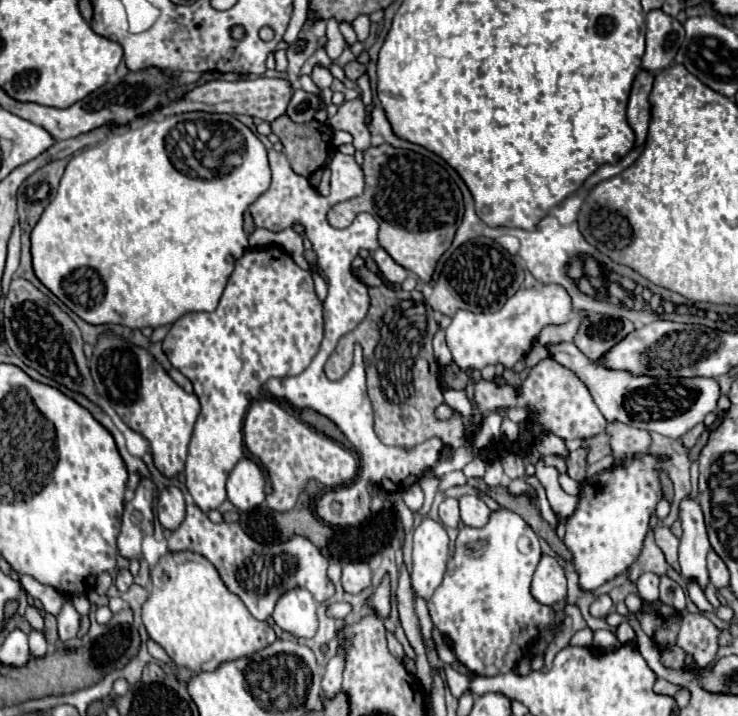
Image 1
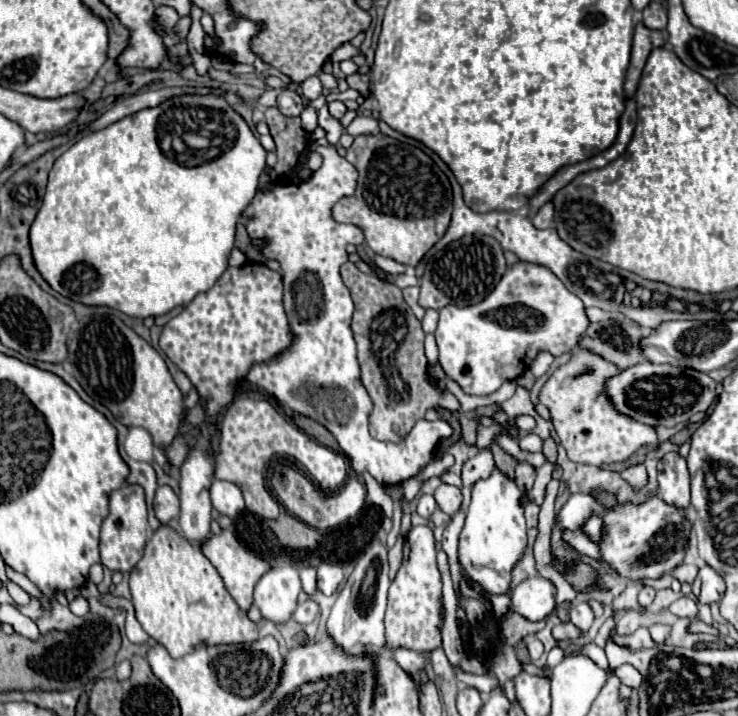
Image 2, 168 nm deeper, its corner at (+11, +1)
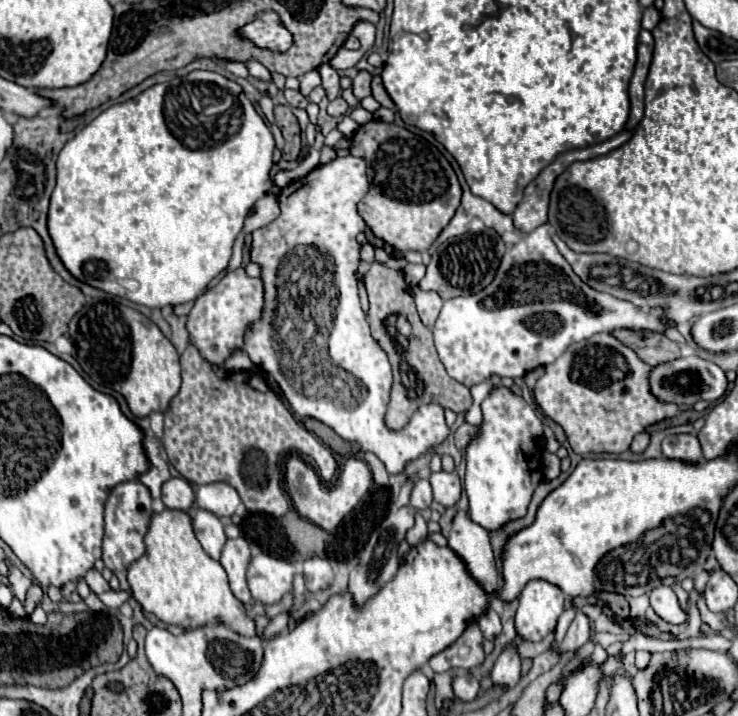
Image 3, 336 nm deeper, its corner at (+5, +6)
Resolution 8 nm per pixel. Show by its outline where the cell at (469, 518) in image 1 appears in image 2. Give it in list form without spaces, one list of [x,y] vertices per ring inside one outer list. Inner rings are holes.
[[[442,483],[442,485],[438,485],[438,489],[434,491],[434,499],[436,499],[438,507],[440,507],[444,513],[448,513],[448,515],[452,517],[452,515],[460,509],[462,493],[460,493],[458,487]]]

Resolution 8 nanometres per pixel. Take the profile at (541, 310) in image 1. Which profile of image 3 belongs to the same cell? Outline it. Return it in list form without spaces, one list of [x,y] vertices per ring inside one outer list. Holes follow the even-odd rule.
[[[548,222],[538,226],[506,250],[494,282],[482,292],[444,302],[432,332],[442,364],[460,384],[472,388],[492,374],[500,378],[524,376],[538,366],[552,364],[570,344],[598,332],[614,328],[664,332],[660,318],[584,284],[558,252],[548,228]]]

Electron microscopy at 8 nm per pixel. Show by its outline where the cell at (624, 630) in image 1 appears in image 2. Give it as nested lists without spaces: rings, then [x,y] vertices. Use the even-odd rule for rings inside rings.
[[[683,597],[672,603],[668,610],[681,618],[693,618],[698,613],[698,606],[695,601],[687,597]]]

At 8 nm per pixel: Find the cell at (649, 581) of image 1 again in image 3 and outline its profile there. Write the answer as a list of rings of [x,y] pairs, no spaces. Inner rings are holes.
[[[658,586],[650,592],[650,606],[656,610],[656,614],[660,618],[664,618],[666,622],[672,624],[680,624],[684,622],[684,612],[680,610],[680,604],[672,592],[670,586]]]

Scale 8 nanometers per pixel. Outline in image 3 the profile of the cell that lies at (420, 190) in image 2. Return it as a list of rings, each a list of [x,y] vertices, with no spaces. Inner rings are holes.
[[[372,120],[360,126],[352,138],[350,154],[366,162],[368,180],[370,180],[368,194],[358,202],[358,214],[370,226],[374,236],[382,238],[394,250],[400,250],[400,252],[428,250],[432,242],[438,238],[438,234],[448,226],[456,208],[460,206],[462,190],[456,178],[456,172],[446,160],[446,156],[440,152],[440,148],[442,144],[432,134],[414,134],[402,126],[386,124],[380,120]]]

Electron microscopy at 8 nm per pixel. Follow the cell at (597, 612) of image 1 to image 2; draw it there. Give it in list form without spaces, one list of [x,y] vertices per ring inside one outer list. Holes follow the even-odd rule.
[[[588,603],[574,605],[574,607],[570,609],[570,621],[572,621],[582,633],[586,633],[586,631],[590,629],[592,621],[594,621],[594,613],[592,613],[590,605],[588,605]]]

